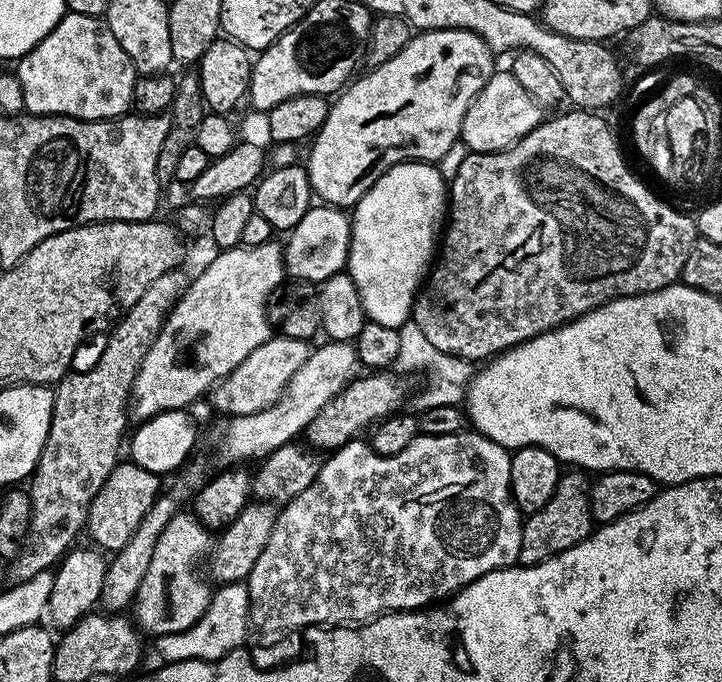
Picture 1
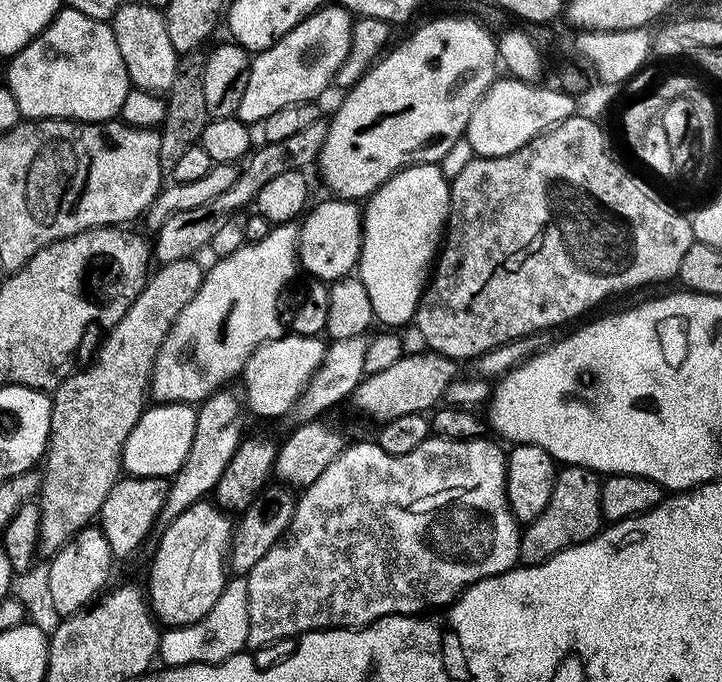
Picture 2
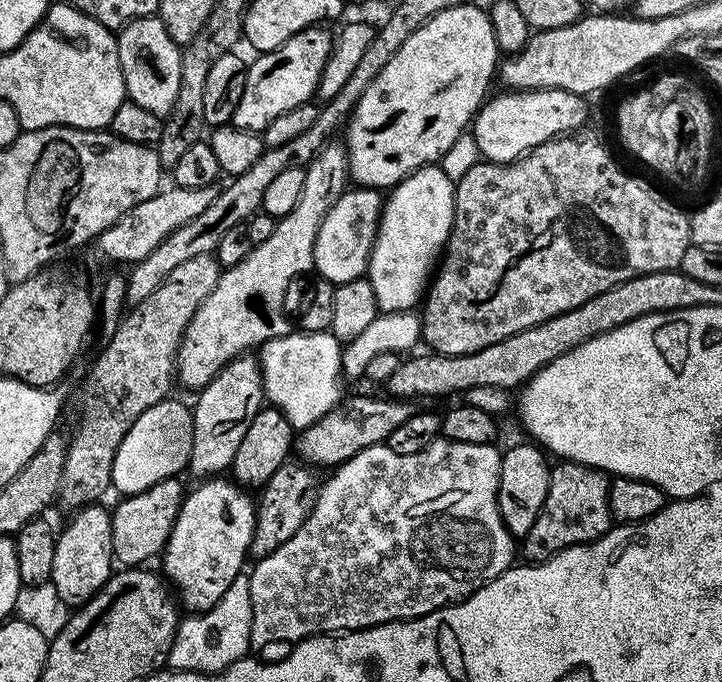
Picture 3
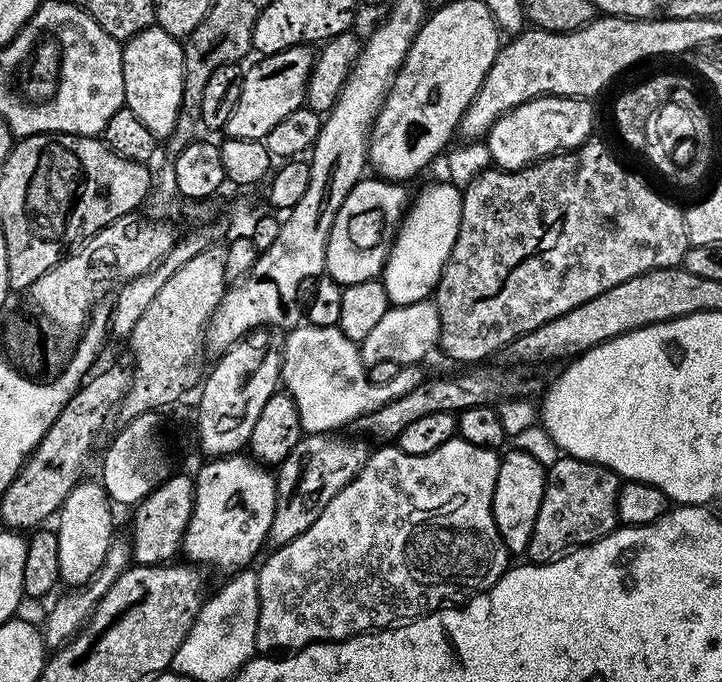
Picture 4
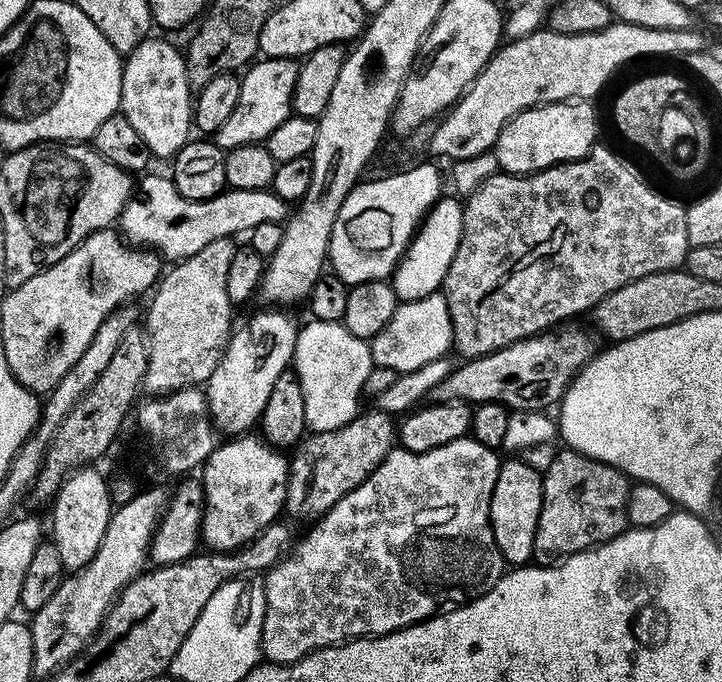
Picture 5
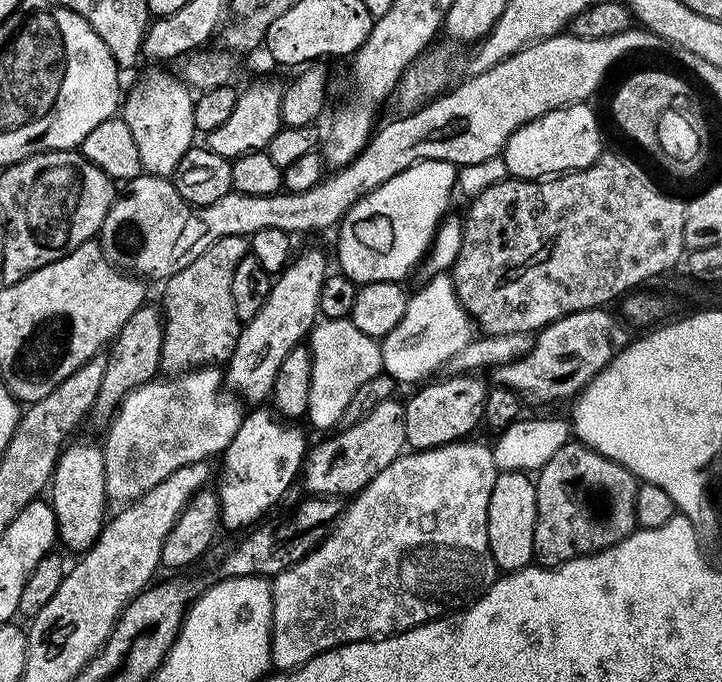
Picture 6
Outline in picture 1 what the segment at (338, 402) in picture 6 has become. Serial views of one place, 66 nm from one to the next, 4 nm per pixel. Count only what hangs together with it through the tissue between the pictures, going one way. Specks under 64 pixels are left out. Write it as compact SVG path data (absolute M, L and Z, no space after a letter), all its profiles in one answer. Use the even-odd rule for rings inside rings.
M283 334L273 335L267 340L242 366L238 366L220 381L210 393L210 401L220 412L225 412L225 417L245 416L246 414L258 414L258 410L266 410L280 395L284 393L284 387L294 378L294 374L308 357L310 348L303 340L295 340Z

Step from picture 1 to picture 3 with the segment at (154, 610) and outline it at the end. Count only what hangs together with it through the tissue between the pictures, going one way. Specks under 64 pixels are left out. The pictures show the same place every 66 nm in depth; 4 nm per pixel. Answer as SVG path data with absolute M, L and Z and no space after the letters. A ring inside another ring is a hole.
M208 478L197 484L200 485L193 492L191 489L181 502L178 518L170 530L170 538L162 553L163 575L167 583L178 593L179 603L183 607L185 604L189 608L187 611L192 614L208 612L213 608L226 594L226 590L230 590L234 578L238 578L245 571L244 559L247 561L250 556L257 505L257 501L253 497L251 500L248 497L251 495L231 479Z

